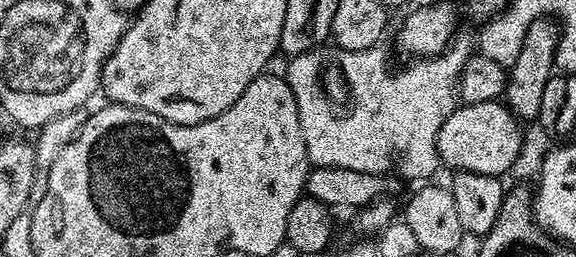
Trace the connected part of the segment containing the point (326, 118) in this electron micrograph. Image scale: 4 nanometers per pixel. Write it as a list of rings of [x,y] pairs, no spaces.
[[[454,37],[448,48],[434,58],[410,61],[410,66],[394,74],[384,45],[359,52],[344,51],[339,69],[347,83],[348,97],[353,97],[353,110],[346,114],[336,114],[334,103],[326,95],[320,53],[292,55],[288,59],[287,81],[295,96],[310,163],[372,174],[394,170],[405,180],[432,179],[429,177],[442,169],[437,151],[439,128],[459,105],[461,73],[471,53],[468,40],[461,37]]]

